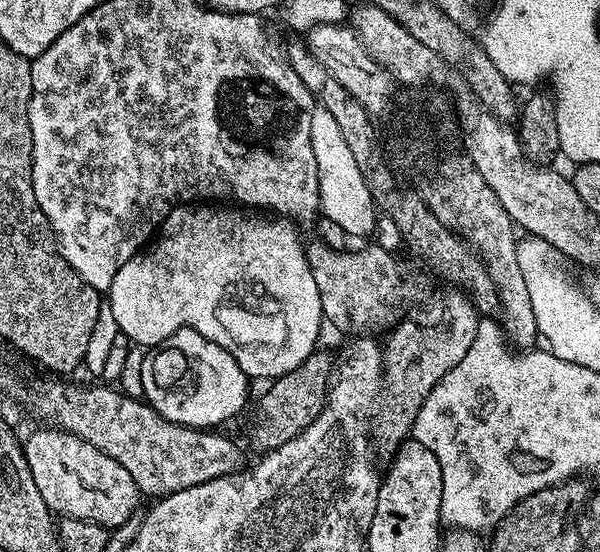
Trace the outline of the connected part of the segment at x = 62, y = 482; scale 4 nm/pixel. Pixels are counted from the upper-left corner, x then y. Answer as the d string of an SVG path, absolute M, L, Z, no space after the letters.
M38 428L22 443L23 455L27 457L29 472L33 472L33 480L45 500L48 510L56 515L67 515L71 518L86 518L87 521L100 527L114 528L131 522L131 513L139 506L139 486L130 469L87 443L85 440L65 434L54 428Z

